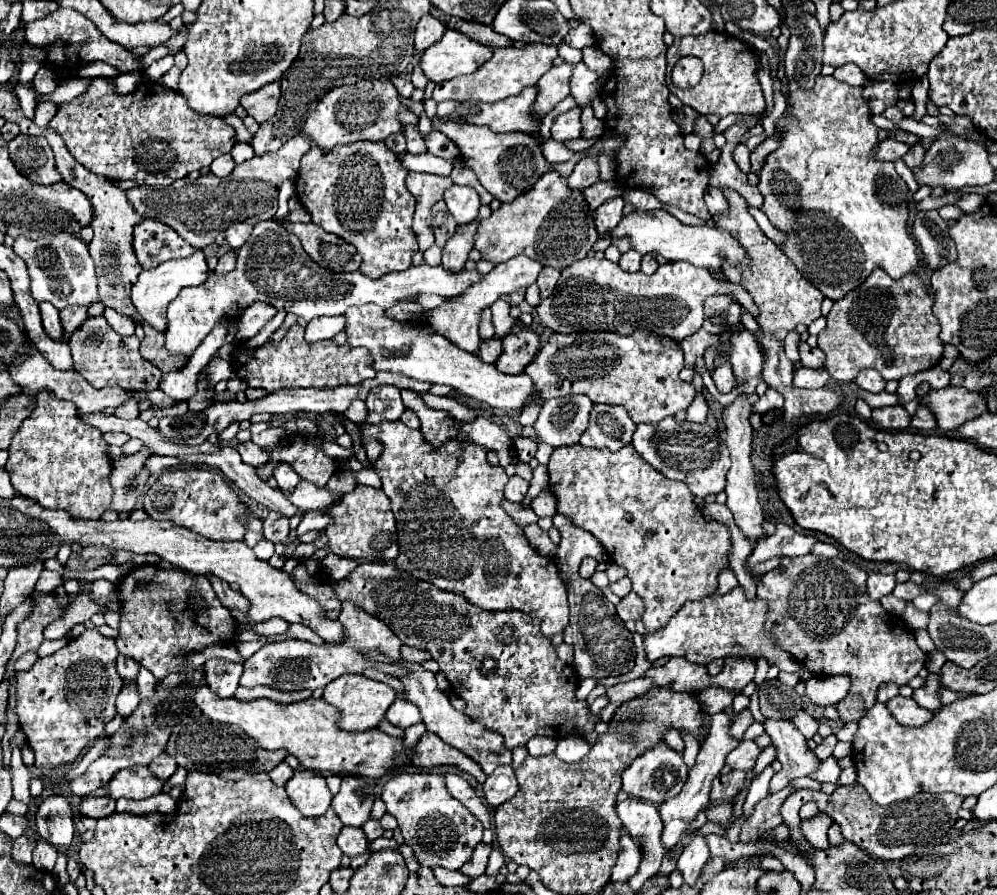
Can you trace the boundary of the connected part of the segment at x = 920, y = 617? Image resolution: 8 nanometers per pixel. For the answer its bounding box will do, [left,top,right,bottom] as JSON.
[903,602,929,630]

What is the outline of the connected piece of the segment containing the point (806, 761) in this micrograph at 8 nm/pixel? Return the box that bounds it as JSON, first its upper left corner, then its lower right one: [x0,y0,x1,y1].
[765,718,819,792]

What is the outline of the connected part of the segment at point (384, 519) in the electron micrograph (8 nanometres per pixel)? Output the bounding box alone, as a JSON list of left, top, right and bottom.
[329,486,397,562]

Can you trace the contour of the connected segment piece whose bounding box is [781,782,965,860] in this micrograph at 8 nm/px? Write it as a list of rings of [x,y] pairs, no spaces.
[[[857,782],[851,786],[839,786],[833,794],[797,790],[797,794],[791,794],[785,800],[781,814],[783,814],[783,822],[789,824],[791,840],[804,856],[807,856],[812,848],[799,828],[801,822],[799,808],[807,800],[815,800],[821,812],[833,812],[833,820],[841,826],[845,840],[851,840],[861,850],[875,854],[881,860],[903,860],[905,856],[917,852],[919,846],[935,844],[935,842],[941,844],[947,838],[947,834],[953,830],[959,818],[957,810],[961,808],[965,798],[957,794],[917,794],[911,800],[897,802],[893,806],[877,806],[877,802],[873,802],[867,790]]]

